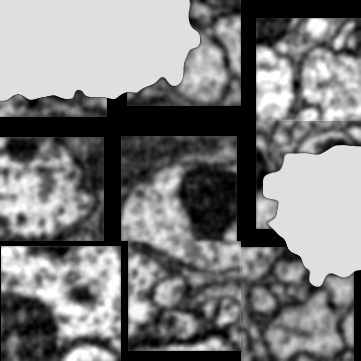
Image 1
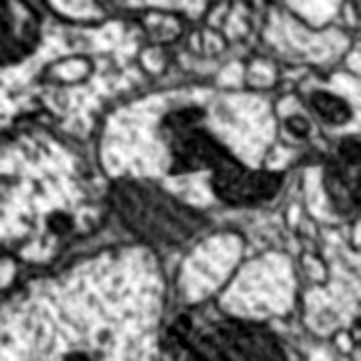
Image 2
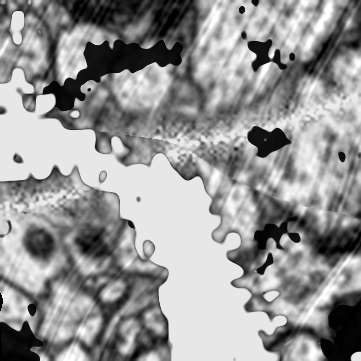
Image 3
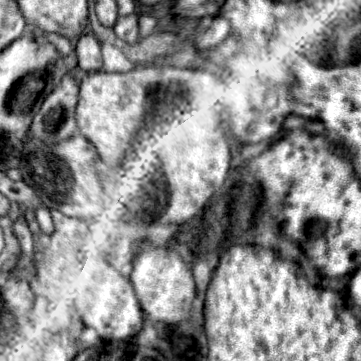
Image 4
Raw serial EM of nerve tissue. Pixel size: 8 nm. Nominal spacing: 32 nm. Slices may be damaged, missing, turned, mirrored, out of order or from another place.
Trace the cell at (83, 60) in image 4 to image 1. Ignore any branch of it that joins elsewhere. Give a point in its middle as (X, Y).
(263, 303)

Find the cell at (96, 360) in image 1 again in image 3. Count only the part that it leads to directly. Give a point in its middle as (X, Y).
(300, 355)

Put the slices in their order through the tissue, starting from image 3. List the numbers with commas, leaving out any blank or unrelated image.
3, 1, 2, 4

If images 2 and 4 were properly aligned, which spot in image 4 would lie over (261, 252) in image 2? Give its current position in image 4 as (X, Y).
(114, 270)

